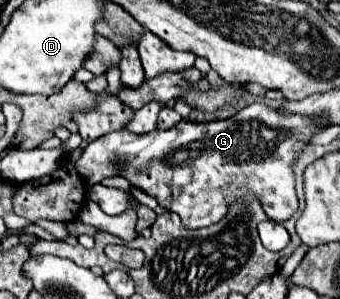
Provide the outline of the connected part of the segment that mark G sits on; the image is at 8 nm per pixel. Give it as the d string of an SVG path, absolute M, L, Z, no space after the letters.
M252 103L224 121L192 123L182 119L172 129L146 135L112 131L92 141L76 167L88 185L112 175L126 177L132 185L154 195L162 207L178 213L186 229L220 221L228 205L244 191L256 191L272 221L286 221L298 209L290 165L314 133L314 123L306 117L280 115L278 109Z

